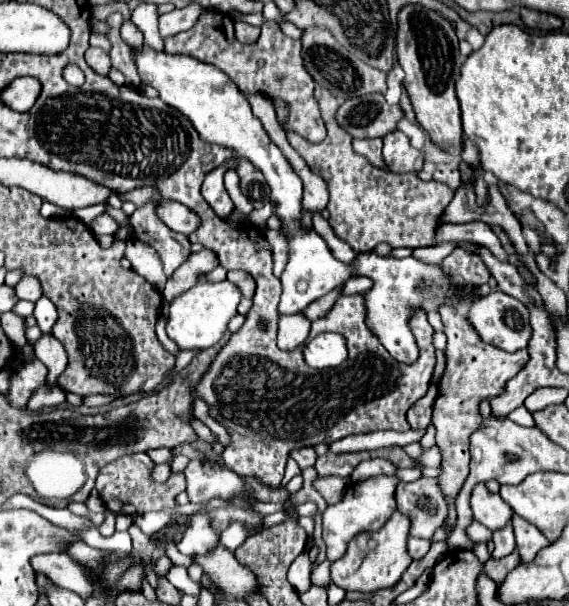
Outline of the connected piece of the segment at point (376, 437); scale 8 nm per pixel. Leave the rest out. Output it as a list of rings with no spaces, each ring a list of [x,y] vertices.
[[[410,429],[406,433],[398,431],[374,431],[366,435],[354,435],[354,437],[344,437],[342,441],[336,441],[330,445],[332,453],[346,453],[346,451],[372,451],[372,449],[382,449],[382,447],[392,447],[392,445],[410,445],[418,443],[424,437],[426,429]]]

